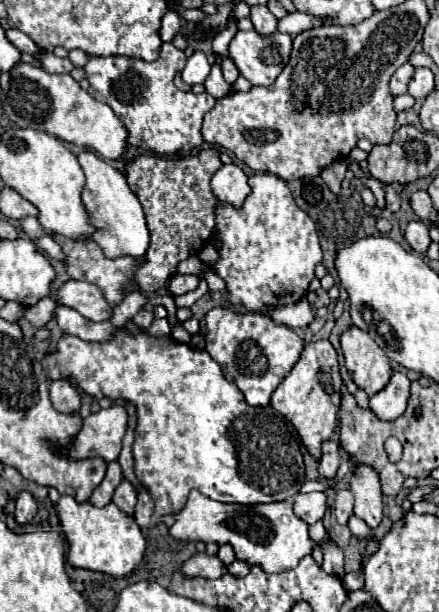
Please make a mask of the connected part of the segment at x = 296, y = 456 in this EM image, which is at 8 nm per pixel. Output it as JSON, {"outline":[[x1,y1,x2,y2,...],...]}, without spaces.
{"outline":[[119,330,117,336,107,342,85,342,75,336,63,336,57,352,43,360,43,368,49,380,71,376,77,386,93,398,105,394,115,400,119,396,137,406,139,440,133,446,135,476,151,492,155,516,181,512,193,488,219,502,267,504,295,496,305,482,303,454,285,418,271,406,249,406,241,390,223,376,221,366,207,350,179,344,169,336,129,336,125,330]]}

